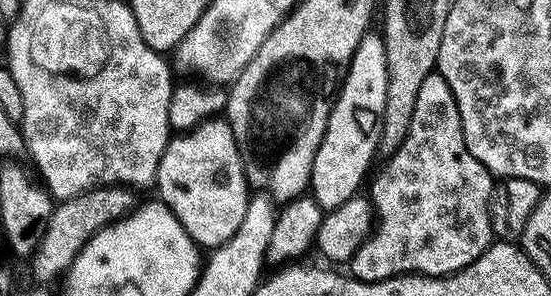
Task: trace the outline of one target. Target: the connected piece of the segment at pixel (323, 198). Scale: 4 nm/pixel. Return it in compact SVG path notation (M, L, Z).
M369 33L359 45L350 63L349 73L340 84L326 137L315 158L311 197L321 206L322 211L334 211L347 205L347 201L358 198L360 191L357 190L364 185L365 178L366 183L370 178L374 170L373 158L378 158L381 149L388 84L389 70L384 38L380 34Z

